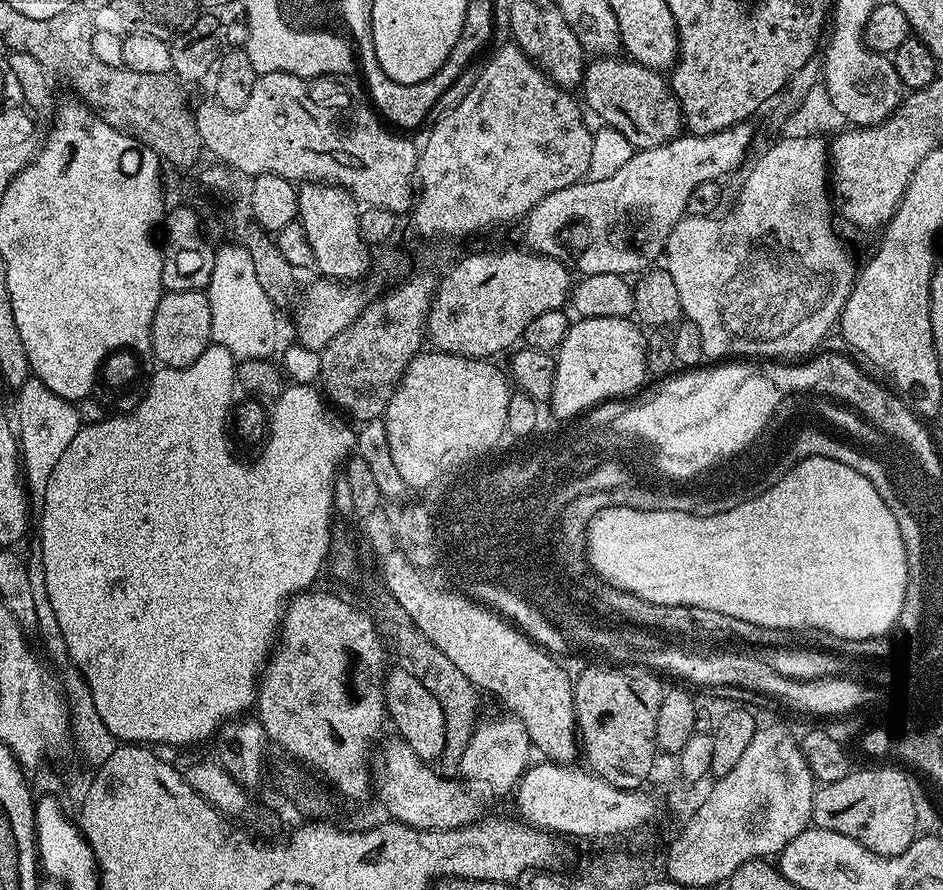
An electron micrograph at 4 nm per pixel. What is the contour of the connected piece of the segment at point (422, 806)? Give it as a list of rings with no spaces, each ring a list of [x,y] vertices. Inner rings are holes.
[[[392,738],[386,744],[380,756],[380,800],[391,819],[429,832],[465,828],[481,819],[480,804],[475,794],[467,792],[459,779],[445,778],[429,761],[418,758],[405,740]]]

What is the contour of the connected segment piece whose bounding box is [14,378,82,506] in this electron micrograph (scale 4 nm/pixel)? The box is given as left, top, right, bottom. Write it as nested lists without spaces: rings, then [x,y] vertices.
[[[30,378],[22,385],[15,396],[14,420],[18,425],[22,479],[30,493],[31,503],[40,506],[46,498],[46,486],[50,483],[50,474],[54,474],[54,466],[58,466],[58,458],[66,454],[66,446],[74,442],[74,434],[78,434],[78,430],[82,427],[80,410],[73,401],[58,398],[58,394],[50,390],[50,386],[35,378]]]

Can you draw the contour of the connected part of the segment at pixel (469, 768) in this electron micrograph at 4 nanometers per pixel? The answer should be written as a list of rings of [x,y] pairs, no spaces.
[[[511,714],[503,715],[496,716],[493,720],[481,719],[473,727],[462,750],[458,771],[465,781],[473,780],[500,796],[519,785],[521,776],[530,764],[528,755],[533,755],[534,752],[532,739],[526,734],[526,726],[522,726],[522,722]]]

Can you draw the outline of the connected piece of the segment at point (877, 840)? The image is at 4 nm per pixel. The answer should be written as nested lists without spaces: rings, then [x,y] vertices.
[[[864,766],[860,772],[855,776],[849,771],[846,778],[815,789],[811,823],[846,834],[846,838],[854,838],[854,842],[879,856],[902,854],[918,835],[916,800],[907,778],[895,766],[888,766],[885,772],[879,772],[876,766]]]

